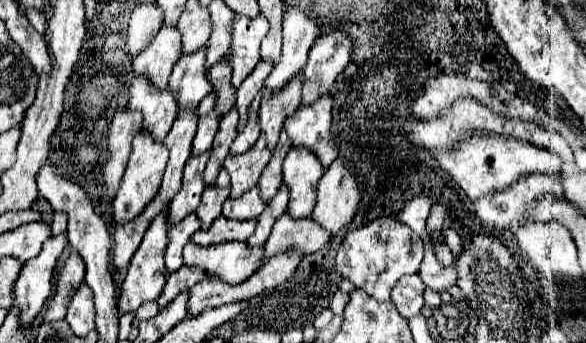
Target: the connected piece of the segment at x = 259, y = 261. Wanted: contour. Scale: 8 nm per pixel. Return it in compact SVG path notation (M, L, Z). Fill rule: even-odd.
M189 241L183 249L183 259L185 265L205 269L209 275L235 285L263 267L263 247L251 247L239 241L199 247Z

